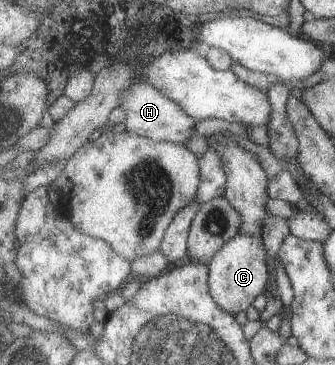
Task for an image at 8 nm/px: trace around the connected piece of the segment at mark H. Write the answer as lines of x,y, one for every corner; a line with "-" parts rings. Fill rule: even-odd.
145,81
132,84
125,92
121,105
127,113
126,131
156,141
186,143
196,132
196,118
189,116
184,108
172,98
166,97
154,85

